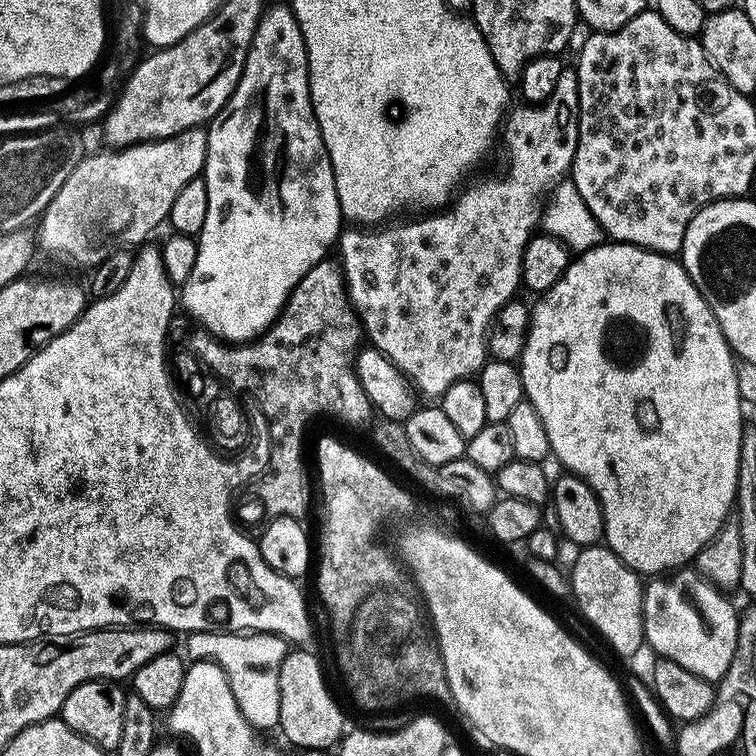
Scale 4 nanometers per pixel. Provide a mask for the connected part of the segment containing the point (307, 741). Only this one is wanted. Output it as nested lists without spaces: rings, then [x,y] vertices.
[[[312,650],[289,651],[286,662],[282,662],[280,685],[282,686],[282,714],[279,731],[296,748],[305,748],[308,752],[324,752],[327,748],[335,749],[346,735],[344,728],[344,712],[338,701],[332,697],[332,688],[328,685],[328,676],[324,673],[324,664]]]

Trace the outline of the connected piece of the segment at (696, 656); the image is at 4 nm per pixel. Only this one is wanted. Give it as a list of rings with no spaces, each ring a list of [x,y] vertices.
[[[690,568],[653,579],[644,591],[644,635],[659,657],[670,660],[708,683],[720,683],[736,654],[740,614],[731,600]]]

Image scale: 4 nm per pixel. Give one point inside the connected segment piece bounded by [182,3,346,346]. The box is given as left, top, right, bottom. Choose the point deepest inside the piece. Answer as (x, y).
(274, 214)

